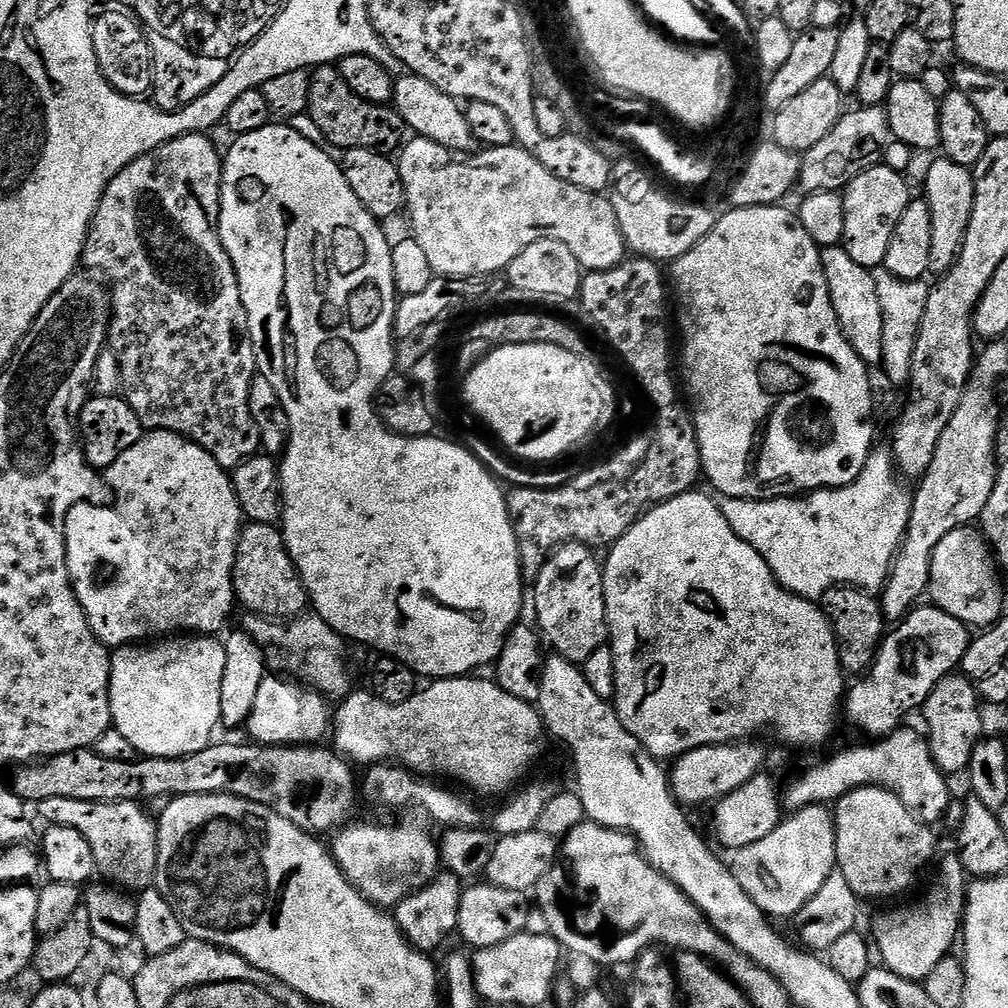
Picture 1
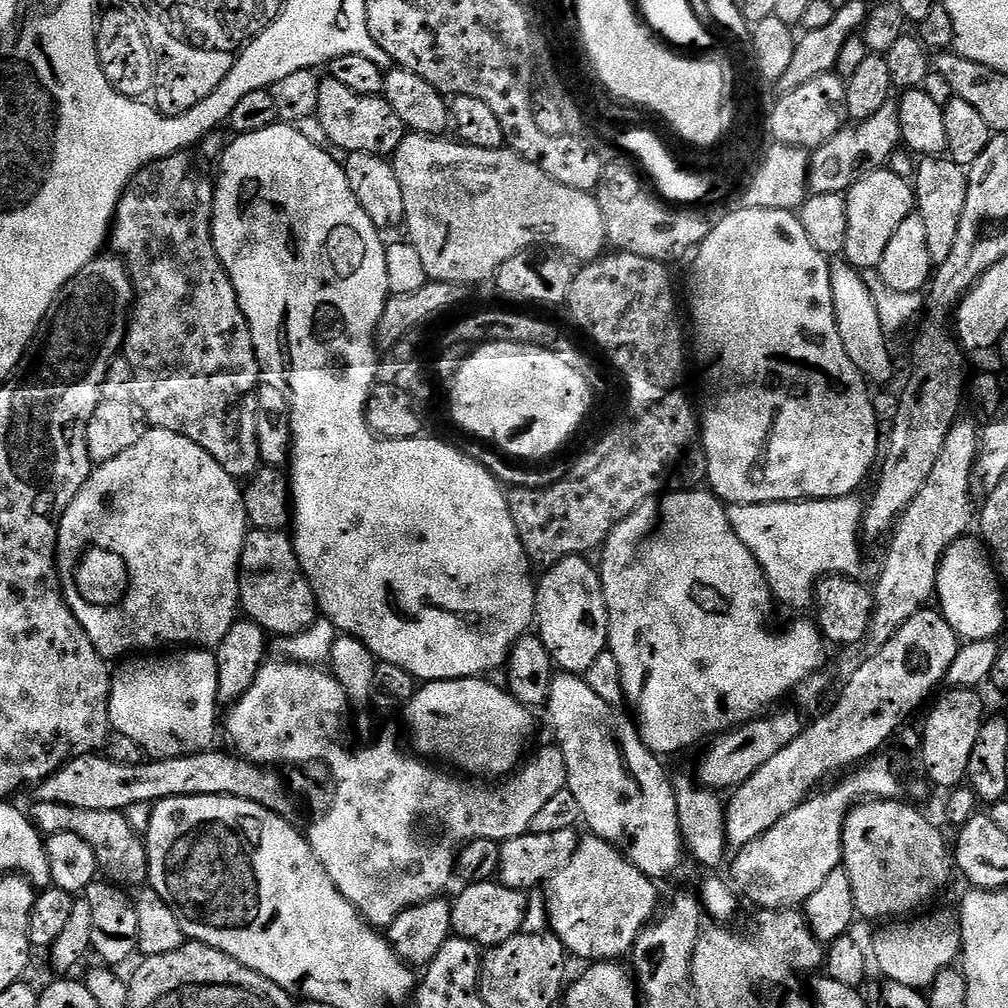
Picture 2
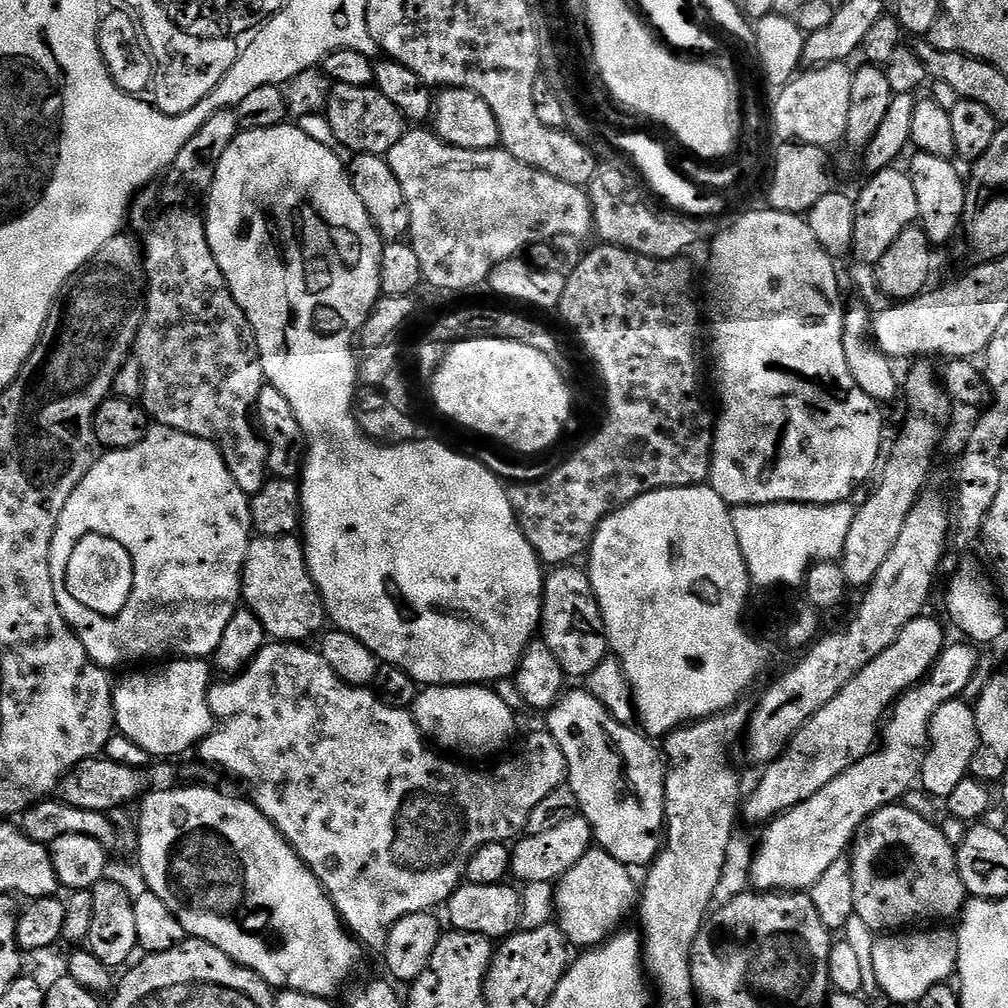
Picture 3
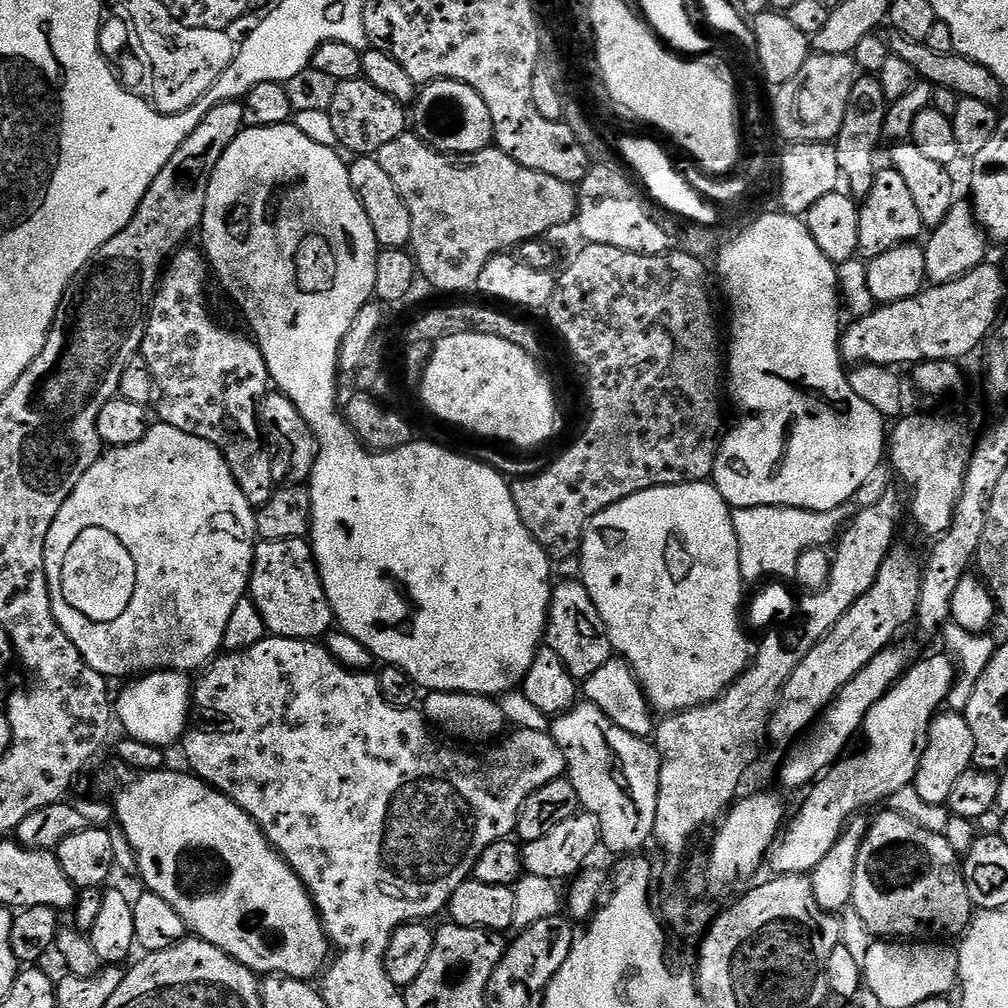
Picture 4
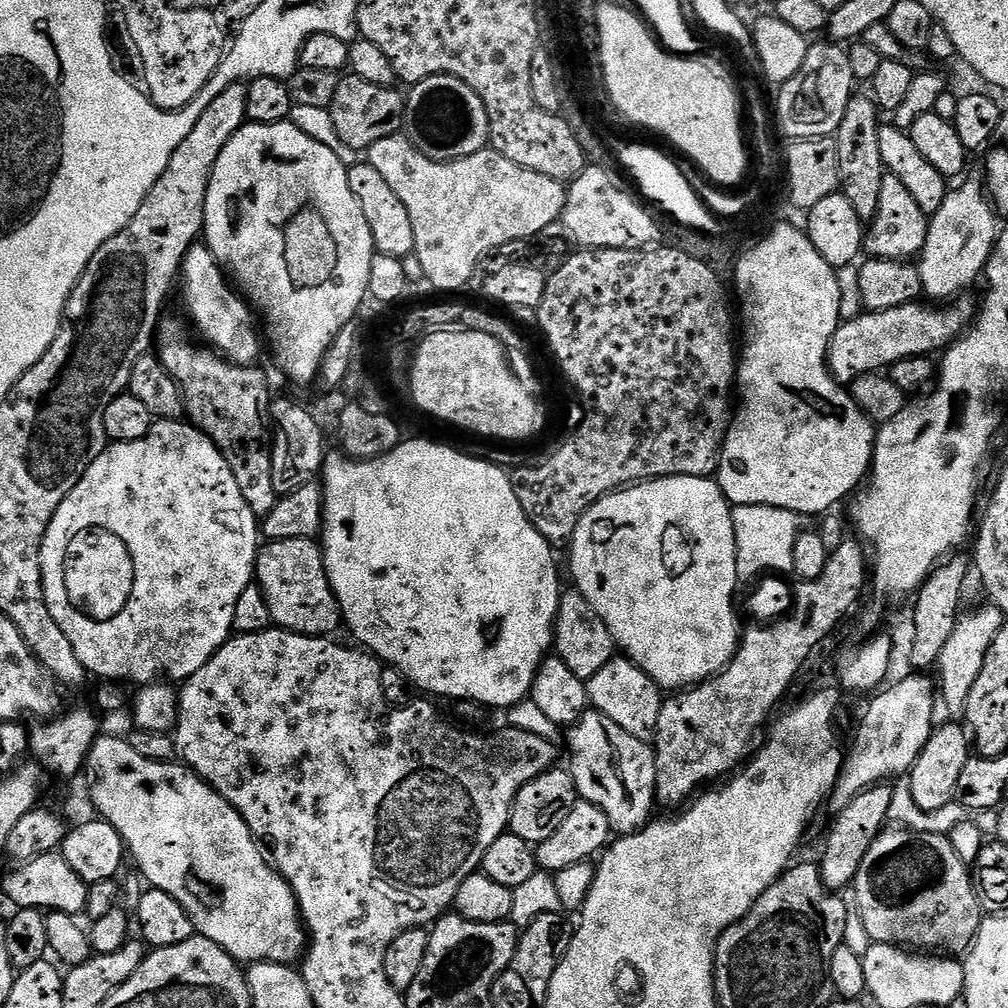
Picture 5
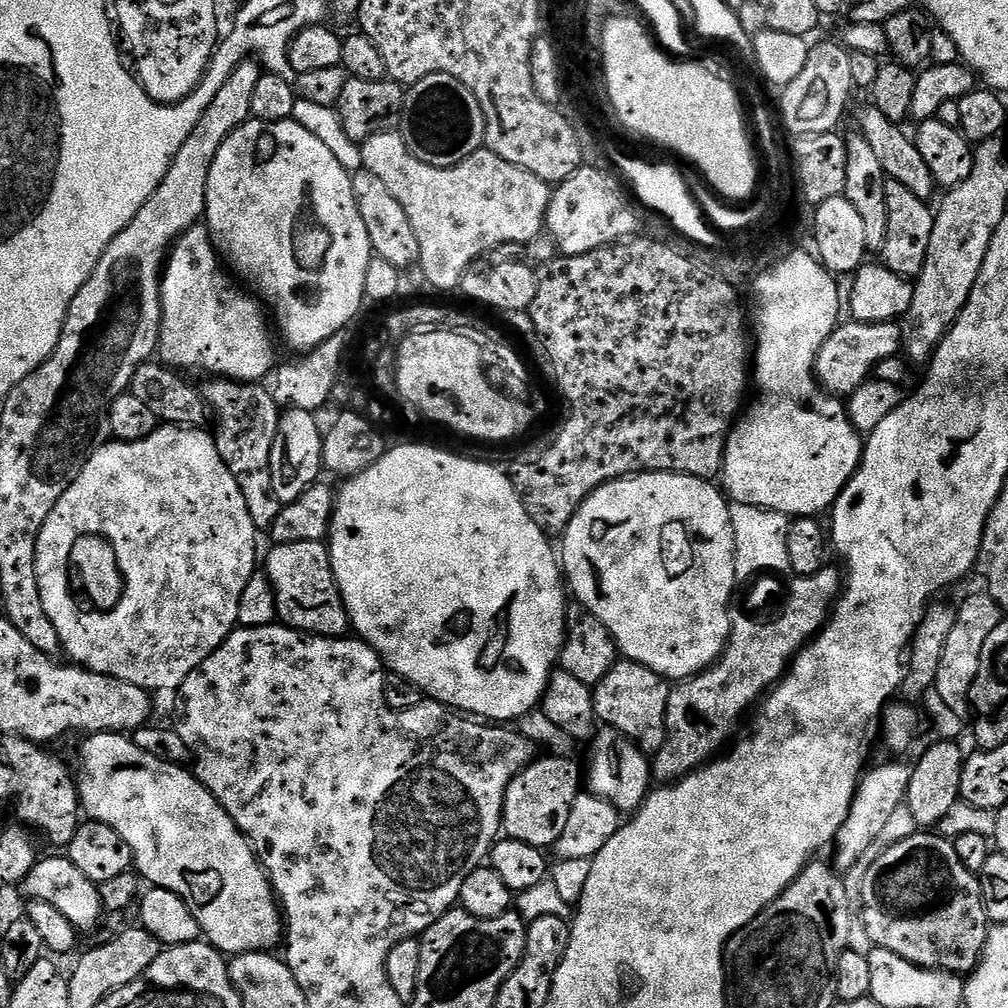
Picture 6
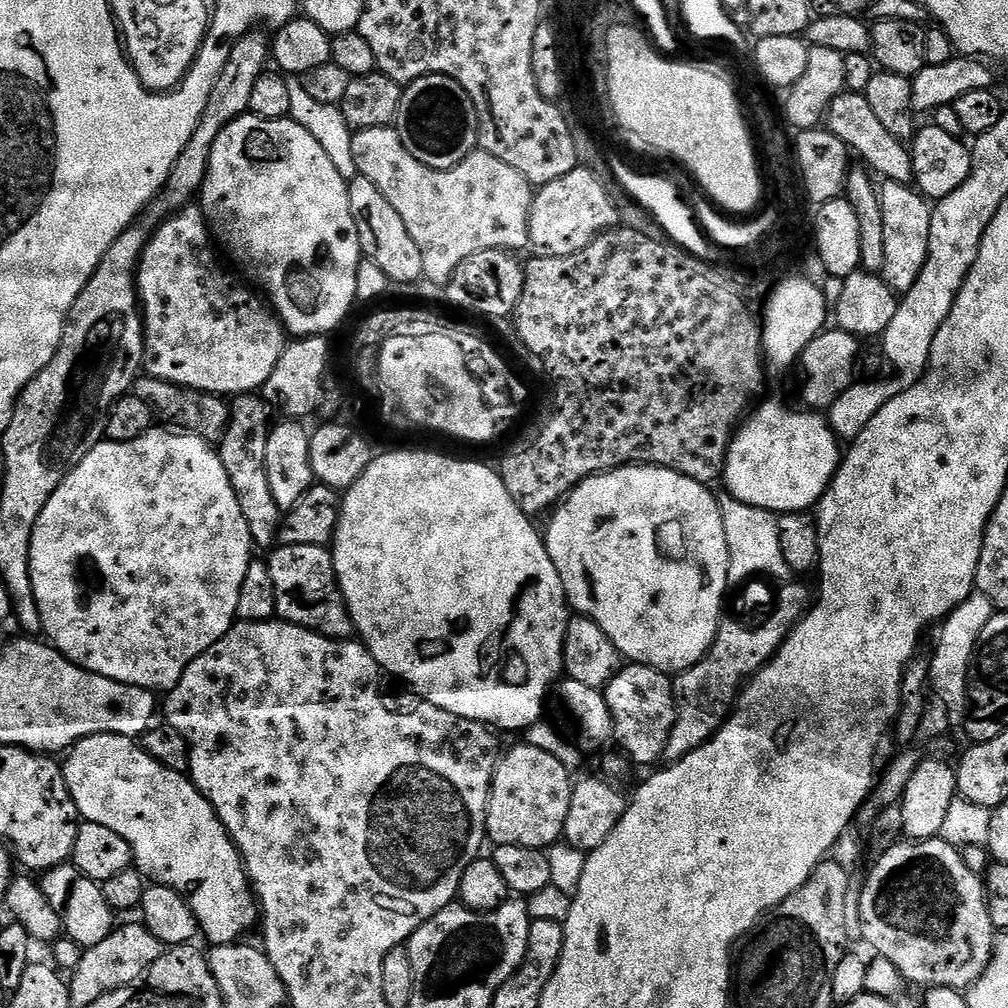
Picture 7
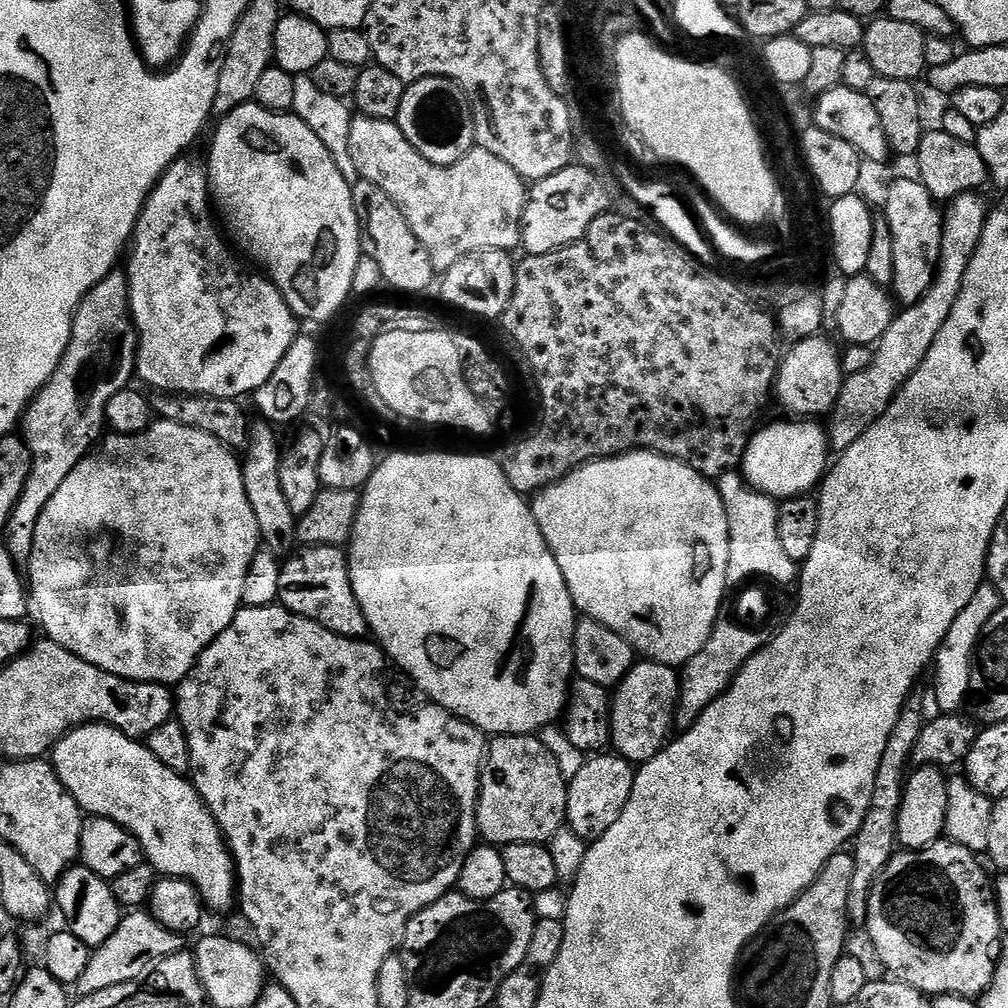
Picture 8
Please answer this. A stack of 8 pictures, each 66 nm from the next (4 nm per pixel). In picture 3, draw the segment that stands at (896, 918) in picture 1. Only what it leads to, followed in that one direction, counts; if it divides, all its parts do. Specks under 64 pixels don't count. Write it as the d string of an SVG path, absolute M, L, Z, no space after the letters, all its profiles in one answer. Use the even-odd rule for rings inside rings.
M936 926L933 932L908 930L903 934L884 934L872 948L870 972L876 975L876 984L896 1004L915 1005L934 986L951 981L957 975L958 942L956 932Z

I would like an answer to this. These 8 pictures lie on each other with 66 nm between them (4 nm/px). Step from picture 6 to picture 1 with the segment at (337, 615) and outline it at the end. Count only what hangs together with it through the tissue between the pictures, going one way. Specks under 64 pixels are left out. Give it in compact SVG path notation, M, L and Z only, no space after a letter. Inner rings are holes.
M248 522L241 527L232 581L239 607L248 608L244 610L254 616L287 622L305 615L310 604L308 591L286 550L283 531L274 524Z

